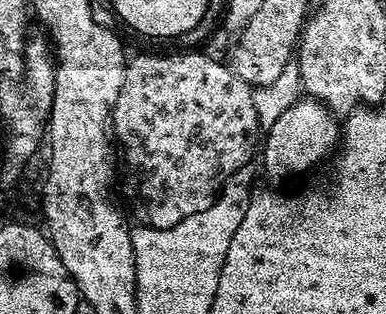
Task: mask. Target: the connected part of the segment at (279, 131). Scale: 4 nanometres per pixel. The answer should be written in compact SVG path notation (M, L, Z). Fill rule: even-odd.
M299 98L294 105L280 114L280 118L265 133L264 152L266 148L267 170L282 176L285 172L306 172L309 168L316 167L326 155L329 157L339 147L340 124L339 121L334 120L337 120L335 113L331 112L325 104L319 104L318 101L309 98Z

